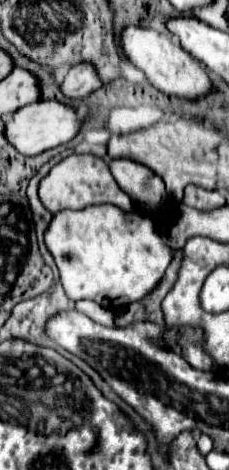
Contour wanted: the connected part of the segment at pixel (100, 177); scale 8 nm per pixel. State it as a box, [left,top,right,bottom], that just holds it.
[38,153,134,213]

